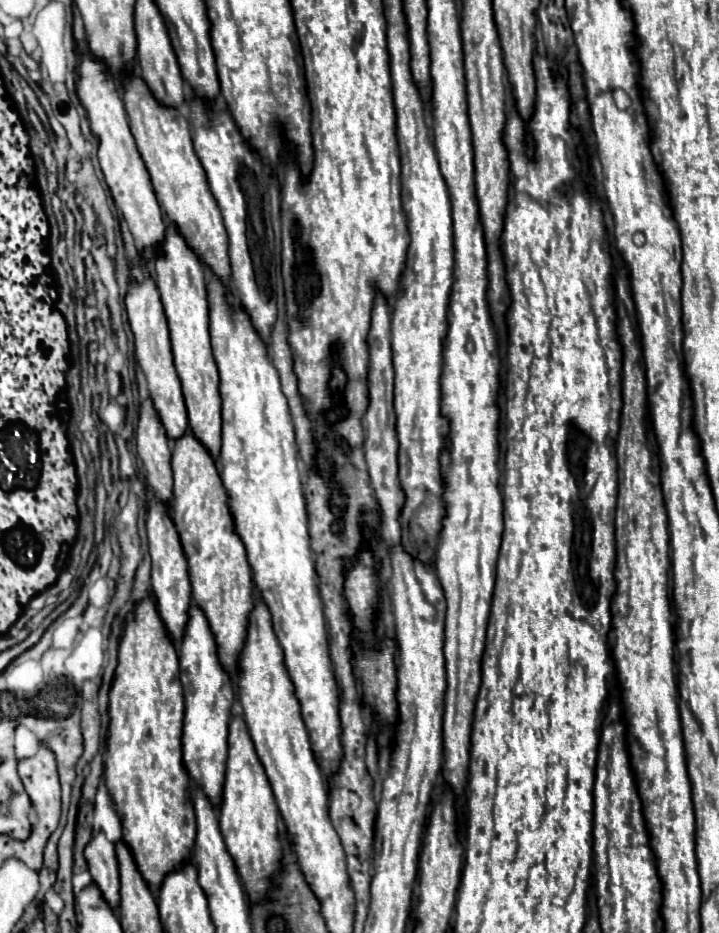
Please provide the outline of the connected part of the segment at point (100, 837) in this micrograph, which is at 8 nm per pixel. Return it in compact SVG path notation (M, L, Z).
M96 832L84 848L92 880L100 886L106 902L116 908L120 900L120 880L118 880L118 860L114 852L114 842L106 838L104 832Z

